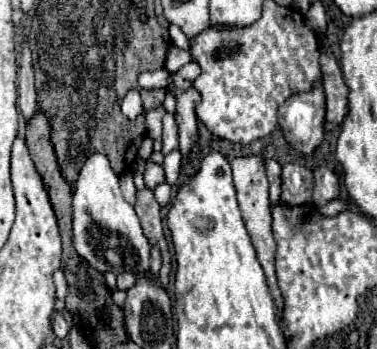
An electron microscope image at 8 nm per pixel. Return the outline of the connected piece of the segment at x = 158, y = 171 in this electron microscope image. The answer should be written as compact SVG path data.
M147 162L147 168L145 168L145 186L155 190L157 184L163 184L165 182L165 172L163 172L163 166L161 164L153 164L153 162Z

